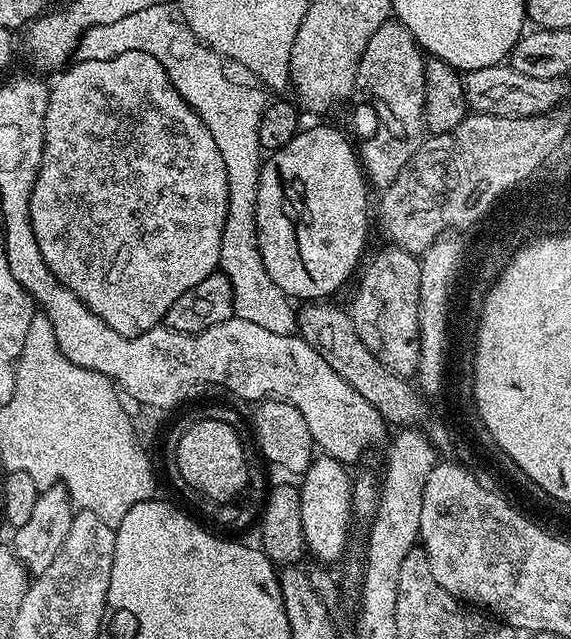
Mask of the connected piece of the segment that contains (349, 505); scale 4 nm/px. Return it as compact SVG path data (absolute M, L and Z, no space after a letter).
M324 455L314 456L313 462L307 467L307 471L300 478L301 514L303 515L303 535L305 536L305 548L308 556L314 557L314 562L329 563L337 561L345 553L345 544L349 541L349 520L354 520L353 511L353 477L348 473L346 466L333 457Z

